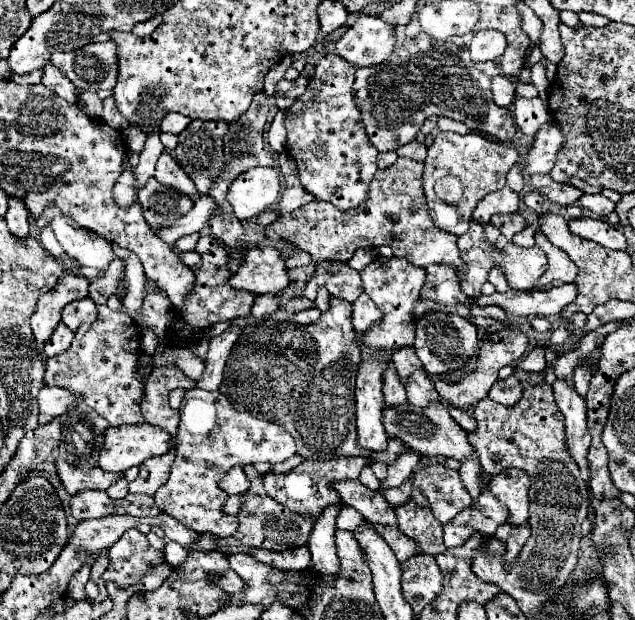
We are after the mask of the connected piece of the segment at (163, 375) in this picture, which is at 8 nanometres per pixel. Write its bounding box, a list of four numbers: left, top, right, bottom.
[140,364,194,434]

